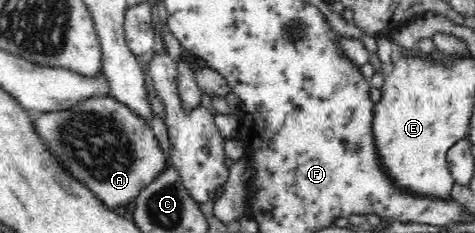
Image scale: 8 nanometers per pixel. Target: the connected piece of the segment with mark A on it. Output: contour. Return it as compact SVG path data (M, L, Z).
M89 96L67 110L30 113L35 133L63 170L113 210L133 202L165 166L153 129L111 96Z

